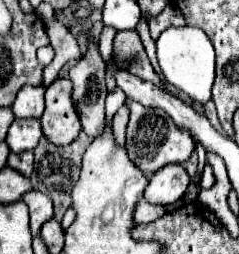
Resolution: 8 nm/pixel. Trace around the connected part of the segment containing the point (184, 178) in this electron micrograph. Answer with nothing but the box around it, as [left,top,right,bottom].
[145,165,191,205]

